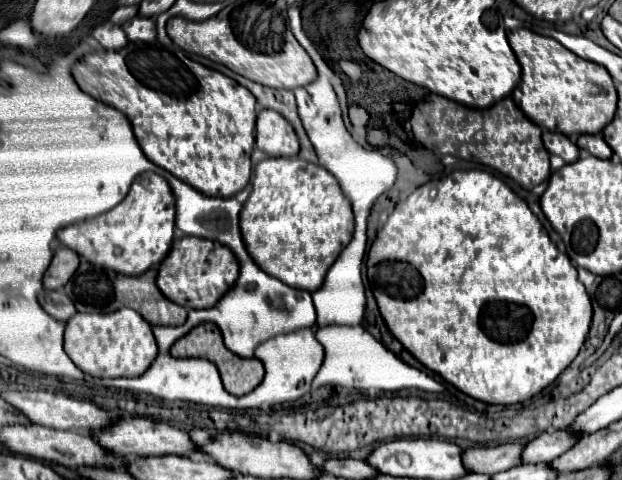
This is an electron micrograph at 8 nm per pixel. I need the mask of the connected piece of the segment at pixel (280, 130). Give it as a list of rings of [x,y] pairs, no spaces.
[[[260,110],[256,118],[256,146],[270,156],[296,156],[298,140],[294,128],[272,110]]]

